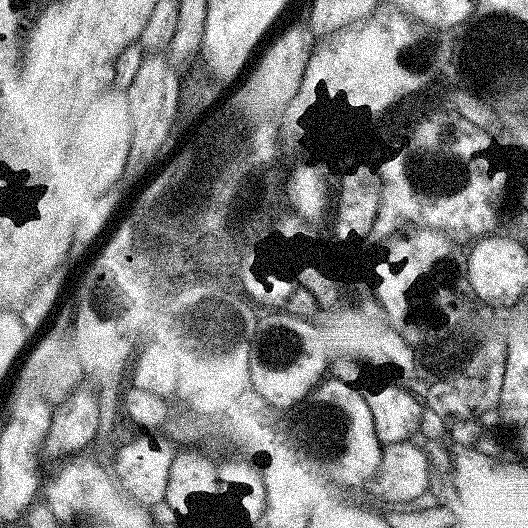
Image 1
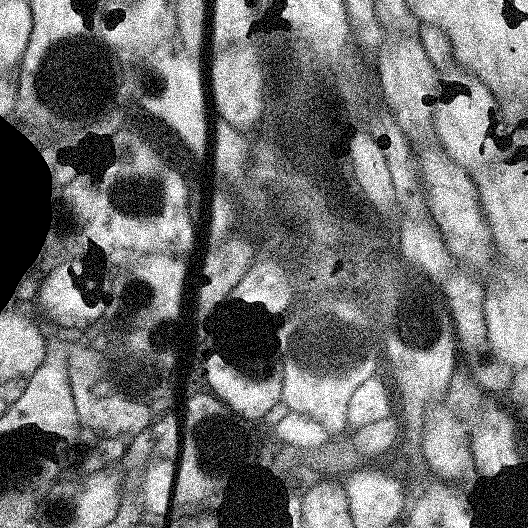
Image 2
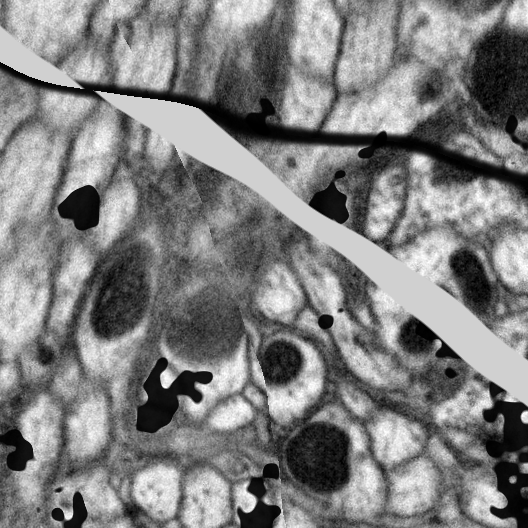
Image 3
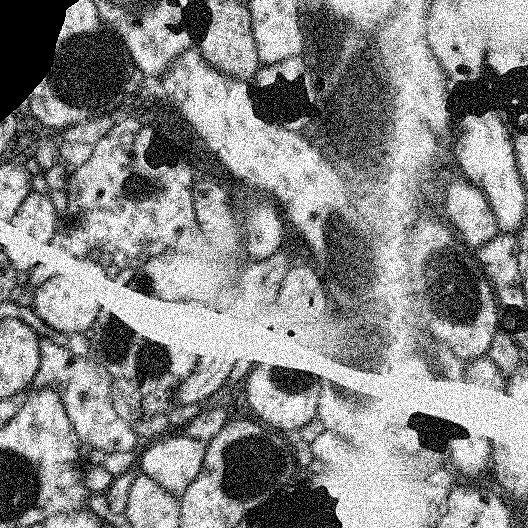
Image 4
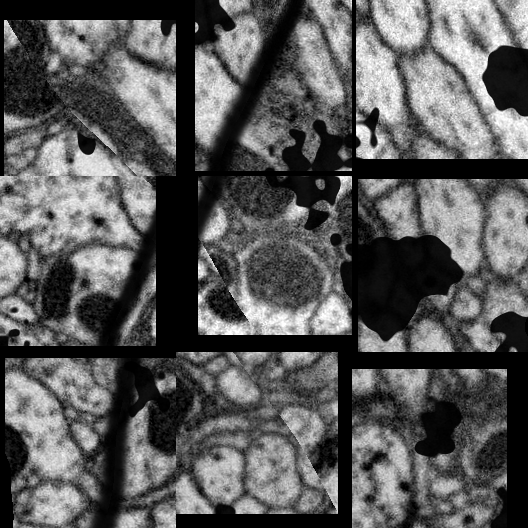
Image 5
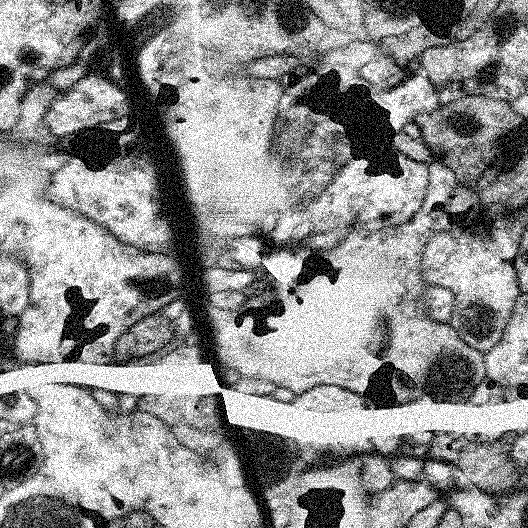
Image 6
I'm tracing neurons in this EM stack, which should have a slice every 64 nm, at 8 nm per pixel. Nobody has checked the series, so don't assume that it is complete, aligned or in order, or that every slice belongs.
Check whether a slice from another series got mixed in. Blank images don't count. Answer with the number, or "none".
6

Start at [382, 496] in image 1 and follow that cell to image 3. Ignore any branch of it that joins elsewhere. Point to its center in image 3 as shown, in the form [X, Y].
[414, 488]

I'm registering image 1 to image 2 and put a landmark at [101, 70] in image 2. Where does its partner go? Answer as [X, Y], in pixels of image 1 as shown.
[473, 50]

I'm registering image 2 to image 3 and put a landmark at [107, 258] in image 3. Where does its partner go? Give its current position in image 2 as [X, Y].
[430, 279]

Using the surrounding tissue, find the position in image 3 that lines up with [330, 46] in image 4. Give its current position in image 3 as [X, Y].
[265, 57]

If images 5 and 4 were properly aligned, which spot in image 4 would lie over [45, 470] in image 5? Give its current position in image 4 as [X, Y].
[58, 508]

